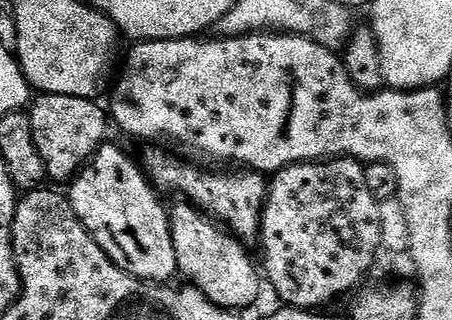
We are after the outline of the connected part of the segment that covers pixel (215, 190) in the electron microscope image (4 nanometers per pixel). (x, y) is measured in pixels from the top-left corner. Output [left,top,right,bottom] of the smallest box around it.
[141,146,268,242]

